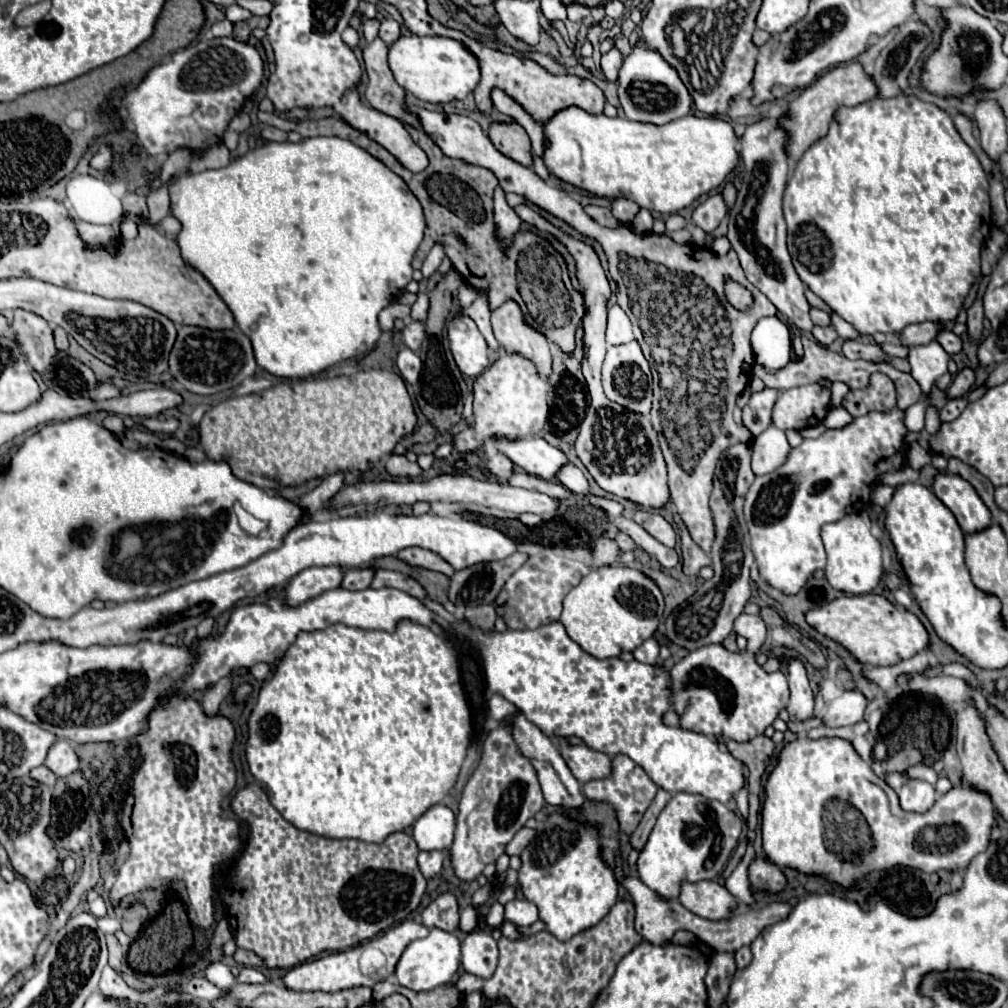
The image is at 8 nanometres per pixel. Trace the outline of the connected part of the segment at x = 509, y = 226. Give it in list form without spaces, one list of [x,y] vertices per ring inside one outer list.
[[[496,187],[494,191],[494,221],[498,227],[498,235],[508,243],[510,237],[522,227],[522,219],[516,215],[516,211],[508,205],[506,193],[502,187]]]

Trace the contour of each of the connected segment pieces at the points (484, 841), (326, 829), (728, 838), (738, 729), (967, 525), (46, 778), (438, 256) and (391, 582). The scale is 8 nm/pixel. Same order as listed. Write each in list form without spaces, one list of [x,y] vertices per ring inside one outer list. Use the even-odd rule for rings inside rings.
[[[506,725],[492,729],[484,741],[480,763],[468,779],[460,799],[456,837],[450,847],[450,861],[456,877],[460,881],[474,881],[488,863],[496,863],[514,833],[524,827],[524,823],[534,817],[542,805],[544,797],[536,771],[530,761],[520,755],[510,729]]]
[[[400,621],[394,633],[366,631],[366,629],[356,629],[336,623],[326,629],[318,629],[310,633],[302,631],[280,659],[276,671],[272,673],[272,679],[264,681],[258,693],[258,703],[254,705],[248,717],[246,761],[250,773],[270,797],[270,803],[294,827],[330,839],[360,839],[366,843],[382,843],[390,833],[404,831],[406,827],[410,827],[420,815],[426,813],[428,807],[440,803],[450,793],[460,773],[462,761],[466,757],[468,743],[470,743],[470,709],[464,697],[456,655],[444,643],[442,637],[438,637],[432,629],[424,625],[416,625],[412,621]]]
[[[676,793],[662,809],[644,851],[638,857],[638,875],[664,899],[676,899],[684,881],[716,879],[738,845],[742,821],[724,803],[692,793]]]
[[[738,615],[734,631],[748,639],[744,651],[728,651],[724,645],[706,645],[670,669],[670,705],[680,717],[680,727],[700,735],[750,741],[766,731],[788,703],[788,681],[782,671],[766,673],[756,663],[756,653],[766,639],[766,631],[754,629],[754,615]]]
[[[940,473],[934,479],[932,491],[954,513],[964,533],[978,533],[994,523],[990,509],[978,497],[974,487],[962,477],[952,473]]]
[[[44,765],[36,767],[34,771],[30,771],[30,777],[36,779],[38,783],[46,783],[46,787],[54,787],[54,783],[56,783],[56,775],[48,767],[44,767]]]
[[[436,243],[436,245],[430,249],[430,253],[428,253],[428,257],[426,257],[424,265],[422,265],[422,273],[424,273],[426,279],[436,273],[436,269],[438,269],[438,265],[440,265],[442,259],[444,259],[444,247],[442,247],[442,243]]]
[[[378,569],[374,575],[374,581],[370,585],[372,589],[380,589],[380,587],[394,587],[400,591],[406,591],[418,599],[426,599],[426,591],[422,591],[422,585],[418,581],[414,581],[412,577],[406,577],[402,573],[396,571],[388,571],[388,569]]]

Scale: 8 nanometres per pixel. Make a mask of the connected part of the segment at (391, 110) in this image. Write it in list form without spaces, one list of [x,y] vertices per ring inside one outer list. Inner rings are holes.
[[[376,37],[372,43],[366,43],[364,63],[368,73],[368,87],[364,91],[364,97],[374,109],[420,127],[418,119],[404,109],[404,89],[392,77],[386,55],[388,45],[380,37]]]

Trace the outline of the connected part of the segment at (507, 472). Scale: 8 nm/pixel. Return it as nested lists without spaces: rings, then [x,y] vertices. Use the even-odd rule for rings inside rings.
[[[494,449],[494,451],[488,451],[486,467],[488,467],[490,473],[494,473],[496,477],[500,477],[500,479],[504,479],[504,481],[508,481],[508,477],[514,473],[510,459],[508,459],[506,455],[502,455],[500,451],[496,451],[496,449]]]

